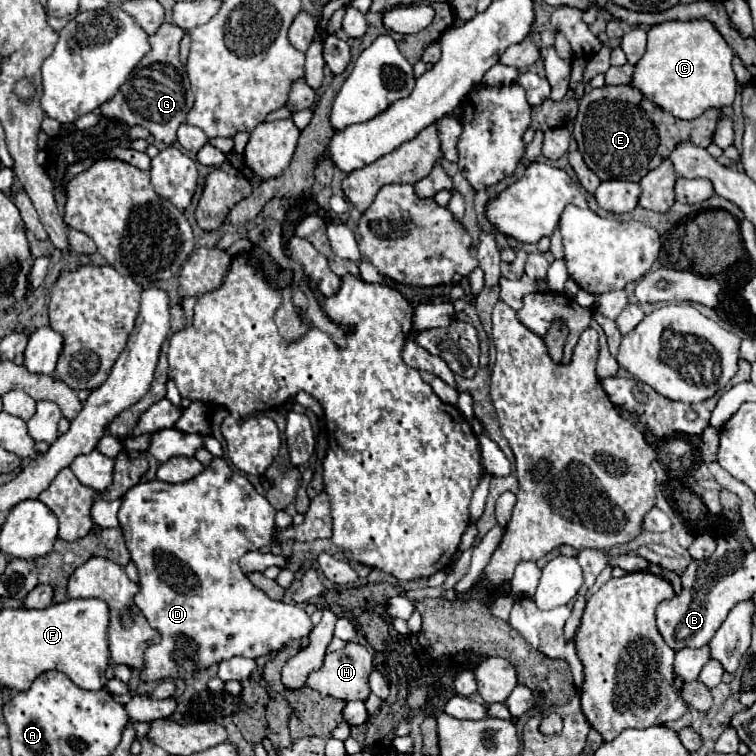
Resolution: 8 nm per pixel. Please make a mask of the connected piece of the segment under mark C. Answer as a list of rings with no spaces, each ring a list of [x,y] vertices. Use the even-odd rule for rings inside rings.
[[[706,19],[666,21],[648,31],[648,49],[636,63],[632,85],[674,117],[696,119],[710,107],[732,105],[736,95],[732,59],[734,51],[714,23]]]

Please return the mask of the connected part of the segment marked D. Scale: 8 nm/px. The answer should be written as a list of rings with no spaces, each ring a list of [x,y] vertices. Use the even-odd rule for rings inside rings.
[[[214,459],[210,467],[186,483],[170,485],[156,479],[138,483],[124,495],[118,519],[132,561],[140,573],[140,593],[134,597],[134,603],[140,607],[150,627],[162,635],[162,641],[146,651],[142,681],[188,679],[196,671],[220,663],[222,659],[236,655],[256,659],[278,651],[292,639],[310,635],[314,623],[300,605],[272,601],[264,591],[256,589],[238,567],[238,559],[244,553],[258,551],[272,543],[276,529],[274,513],[276,509],[268,499],[262,497],[242,473],[232,471],[226,459]]]

